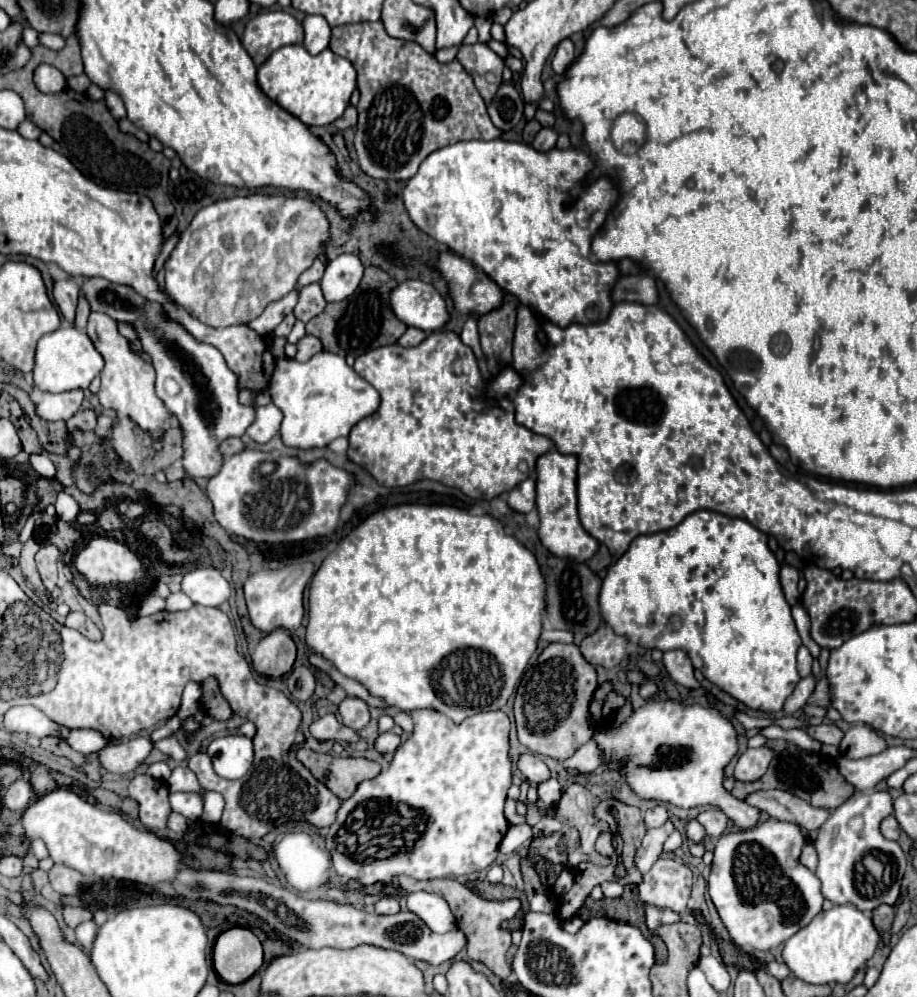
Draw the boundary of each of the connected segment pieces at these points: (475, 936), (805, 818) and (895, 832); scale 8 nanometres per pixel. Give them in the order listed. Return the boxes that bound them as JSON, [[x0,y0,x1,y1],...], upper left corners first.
[[397,877,521,981],[747,789,829,831],[881,815,901,841]]

